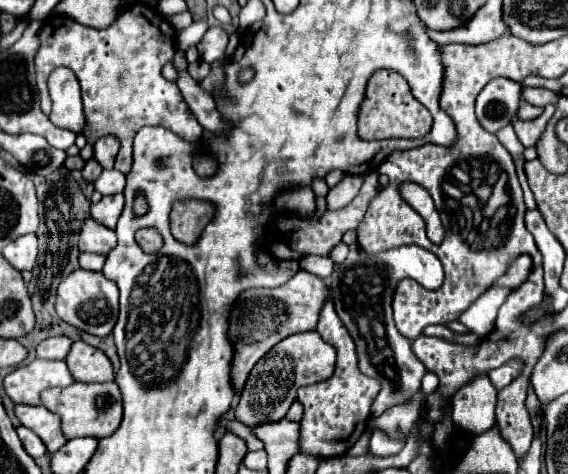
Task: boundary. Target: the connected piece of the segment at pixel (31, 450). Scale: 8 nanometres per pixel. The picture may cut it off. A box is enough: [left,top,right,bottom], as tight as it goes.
[18,426,46,458]

